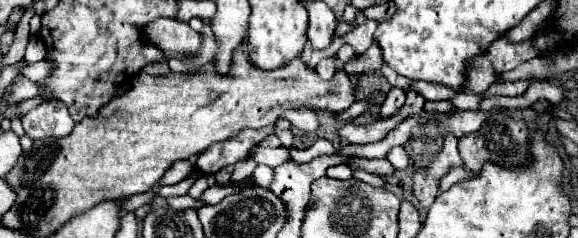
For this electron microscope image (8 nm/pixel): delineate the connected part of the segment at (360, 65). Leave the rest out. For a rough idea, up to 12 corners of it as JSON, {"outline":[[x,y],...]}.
{"outline":[[373,45],[359,57],[347,63],[351,75],[381,69],[381,47]]}

